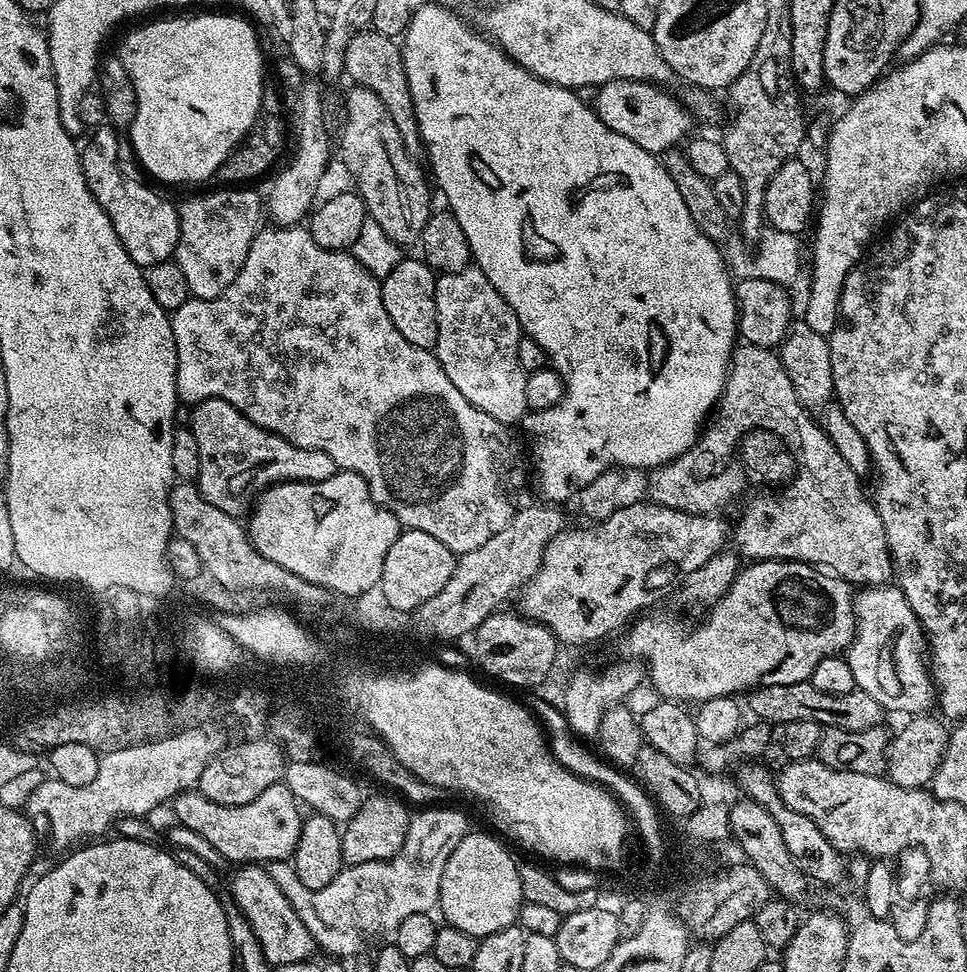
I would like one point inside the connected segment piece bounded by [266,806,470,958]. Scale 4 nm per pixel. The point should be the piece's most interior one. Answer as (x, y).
(365, 900)

